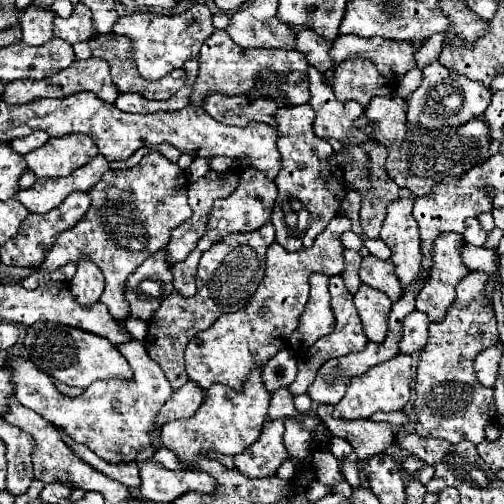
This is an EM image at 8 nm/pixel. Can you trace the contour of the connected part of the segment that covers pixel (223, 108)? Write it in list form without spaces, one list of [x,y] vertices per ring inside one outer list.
[[[218,93],[206,97],[204,109],[224,125],[248,125],[250,121],[262,121],[276,127],[274,111],[276,103],[268,99],[250,101],[248,97],[218,97]]]

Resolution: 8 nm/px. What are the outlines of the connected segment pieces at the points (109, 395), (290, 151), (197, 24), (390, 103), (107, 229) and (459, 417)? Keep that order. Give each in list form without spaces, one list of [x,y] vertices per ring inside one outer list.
[[[142,341],[122,343],[118,351],[128,353],[128,363],[132,367],[134,381],[130,383],[96,381],[82,395],[72,399],[64,397],[54,387],[54,381],[44,373],[40,373],[36,365],[24,357],[8,357],[4,369],[10,369],[14,395],[24,407],[36,411],[52,425],[66,429],[68,437],[72,437],[78,443],[84,443],[104,461],[126,463],[126,461],[134,461],[136,453],[152,445],[150,431],[154,427],[156,415],[160,413],[160,407],[172,395],[172,389],[162,369],[156,365],[156,361],[148,357]]]
[[[298,105],[290,109],[278,107],[278,151],[282,155],[282,169],[274,179],[278,187],[278,199],[274,201],[272,209],[272,225],[276,229],[276,241],[288,251],[310,247],[314,237],[324,231],[334,215],[338,215],[342,197],[346,195],[326,165],[332,145],[326,139],[316,137],[312,123],[314,109],[310,105]]]
[[[196,3],[188,11],[178,15],[156,15],[156,13],[124,15],[112,27],[112,33],[124,35],[132,41],[134,63],[142,79],[146,81],[158,81],[166,73],[184,67],[188,59],[198,59],[200,45],[210,37],[212,31],[214,31],[212,11],[202,3]]]
[[[398,93],[374,97],[356,121],[356,125],[376,123],[374,139],[388,147],[386,171],[398,187],[410,189],[416,197],[426,197],[434,185],[442,183],[442,177],[462,177],[466,169],[490,157],[490,127],[482,119],[468,121],[458,129],[410,129],[406,123],[406,105],[406,99],[398,97]]]
[[[160,153],[144,155],[140,165],[136,165],[132,169],[126,169],[126,171],[110,169],[88,191],[88,195],[92,197],[92,205],[90,205],[88,213],[72,229],[58,235],[54,247],[50,249],[50,253],[46,253],[46,259],[40,265],[40,269],[42,271],[52,271],[52,269],[58,269],[58,267],[66,265],[68,261],[76,263],[82,255],[88,255],[102,269],[104,279],[106,279],[106,289],[102,293],[102,303],[108,307],[108,311],[114,319],[126,319],[128,317],[126,313],[130,309],[128,309],[128,303],[124,299],[124,283],[126,283],[128,275],[134,273],[134,269],[138,265],[142,265],[142,261],[146,257],[154,255],[158,249],[162,249],[168,243],[170,229],[174,229],[176,225],[180,225],[182,221],[186,221],[192,215],[192,209],[186,201],[186,189],[188,189],[186,171],[182,171],[172,161],[166,161],[166,157],[162,157]]]
[[[468,273],[458,283],[456,299],[446,311],[446,317],[438,323],[430,323],[430,337],[420,351],[416,371],[414,431],[420,437],[444,439],[448,443],[460,443],[466,439],[478,445],[484,439],[486,425],[496,421],[494,391],[482,387],[472,369],[474,357],[492,347],[498,339],[494,311],[484,305],[486,279],[484,273]]]

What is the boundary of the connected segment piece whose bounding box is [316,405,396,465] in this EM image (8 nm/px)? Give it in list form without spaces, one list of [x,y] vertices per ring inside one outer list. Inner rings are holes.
[[[320,405],[316,413],[322,417],[322,421],[328,425],[332,435],[338,435],[346,439],[352,447],[354,453],[362,465],[378,453],[384,453],[394,441],[396,441],[396,431],[390,423],[374,423],[374,421],[342,421],[332,417],[332,407]]]

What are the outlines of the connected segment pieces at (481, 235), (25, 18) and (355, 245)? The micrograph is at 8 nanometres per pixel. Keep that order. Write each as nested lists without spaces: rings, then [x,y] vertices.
[[[468,219],[466,221],[466,231],[464,231],[464,241],[472,243],[476,247],[484,247],[486,243],[486,231],[482,229],[482,225],[478,223],[478,219]]]
[[[32,7],[20,11],[20,29],[22,41],[26,45],[44,45],[52,37],[52,19],[54,13],[50,9]]]
[[[351,230],[341,236],[341,242],[347,249],[359,250],[363,247],[363,238]]]

